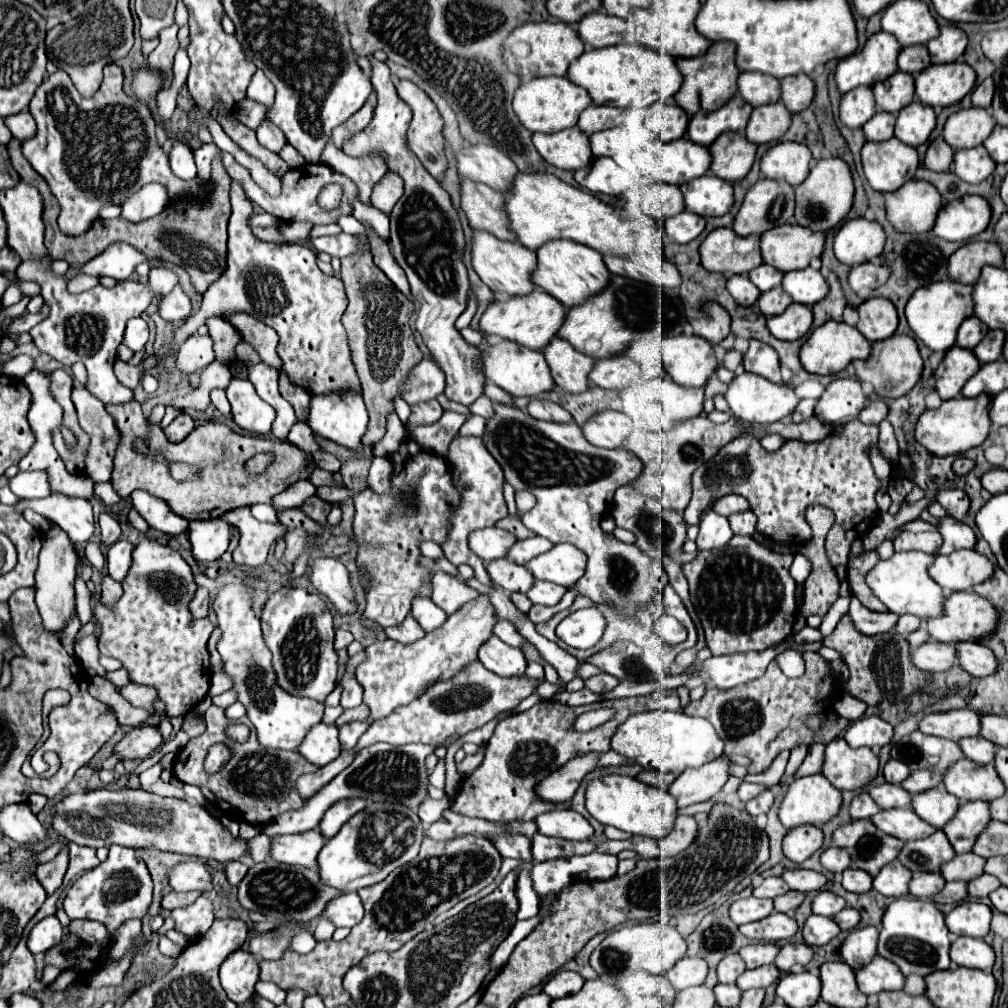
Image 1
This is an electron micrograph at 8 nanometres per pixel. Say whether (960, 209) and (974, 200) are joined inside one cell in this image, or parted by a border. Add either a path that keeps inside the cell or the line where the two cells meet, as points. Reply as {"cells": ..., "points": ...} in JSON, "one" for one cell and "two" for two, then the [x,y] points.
{"cells":"one","points":[[972,216]]}

